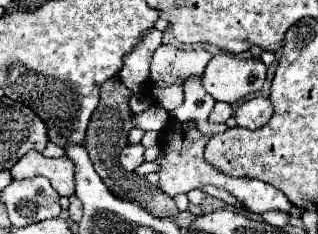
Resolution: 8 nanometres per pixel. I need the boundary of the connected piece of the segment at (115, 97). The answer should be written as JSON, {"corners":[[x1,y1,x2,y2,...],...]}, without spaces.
{"corners":[[110,79,102,85,100,91,100,103,94,109,92,117,90,117,90,125,86,131,86,149,90,153,90,159,94,163,96,173,100,175,100,179,110,187,110,191,126,201,136,201,138,205,144,205,144,209,148,209,154,217,176,217,180,211,176,209,174,199,166,197,156,185,150,185,144,177,138,177,136,173,128,173,120,167,118,163,118,153,126,147,126,139,128,139,128,131,134,127,134,123,130,121,132,111,128,109,128,99,130,99,132,91,122,85,120,79]]}

